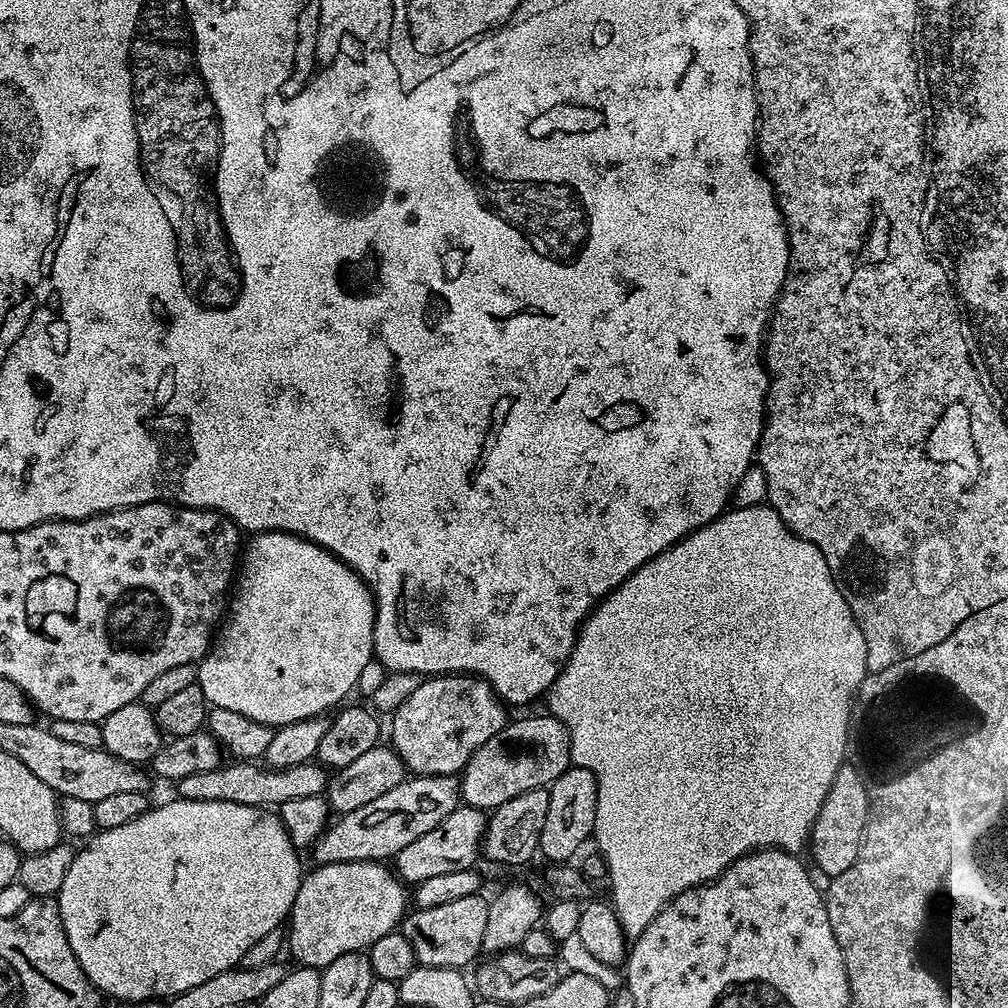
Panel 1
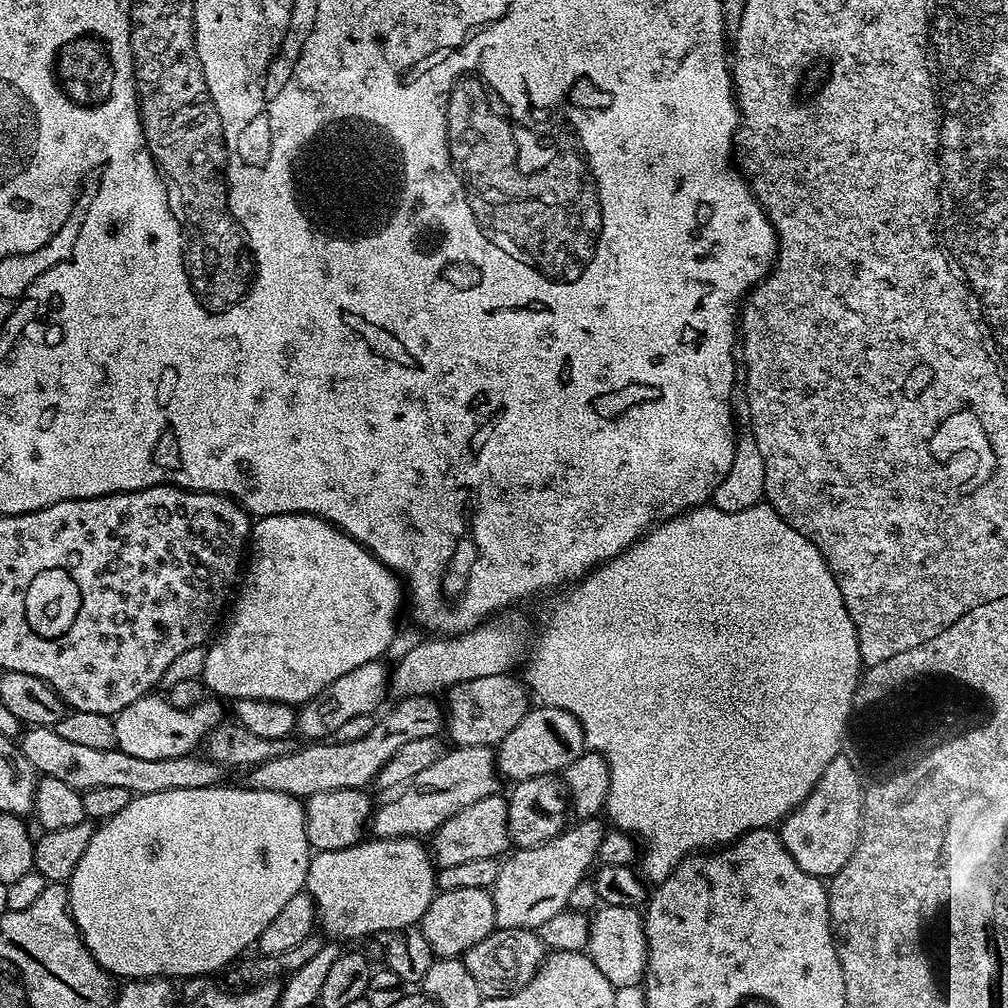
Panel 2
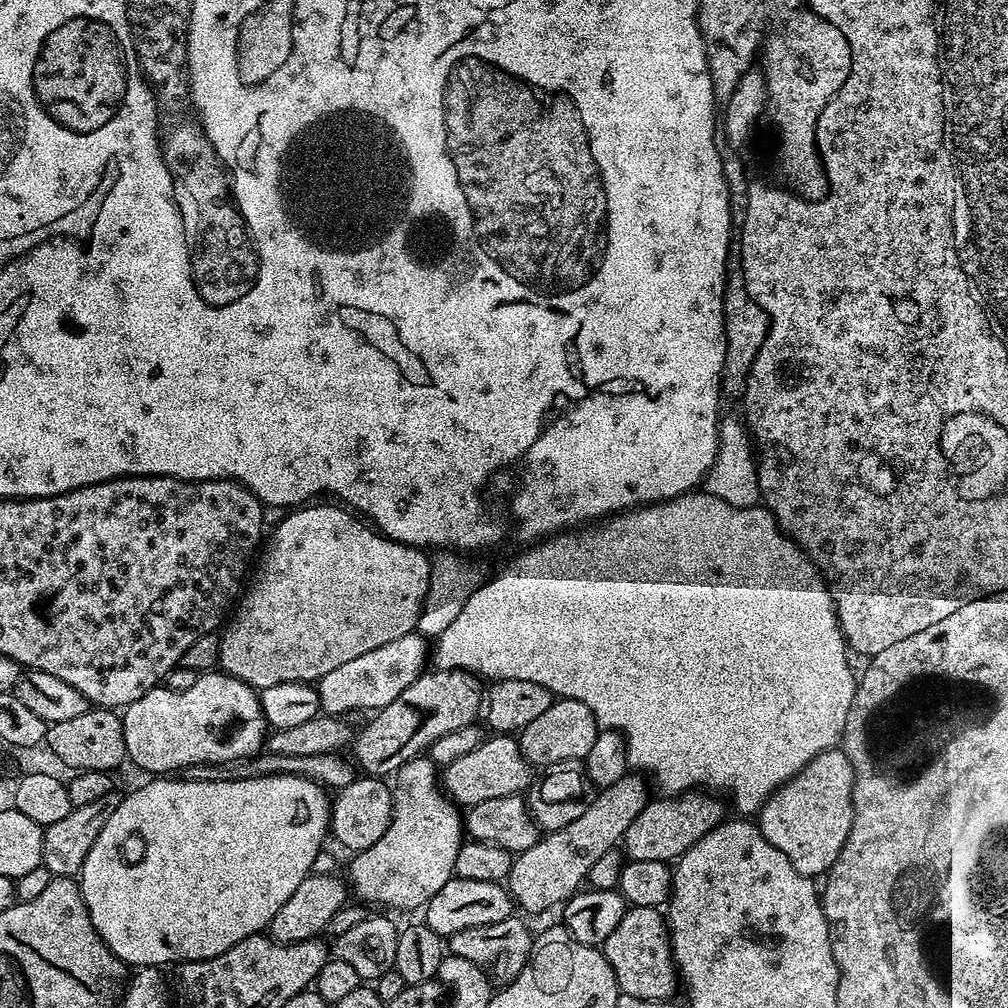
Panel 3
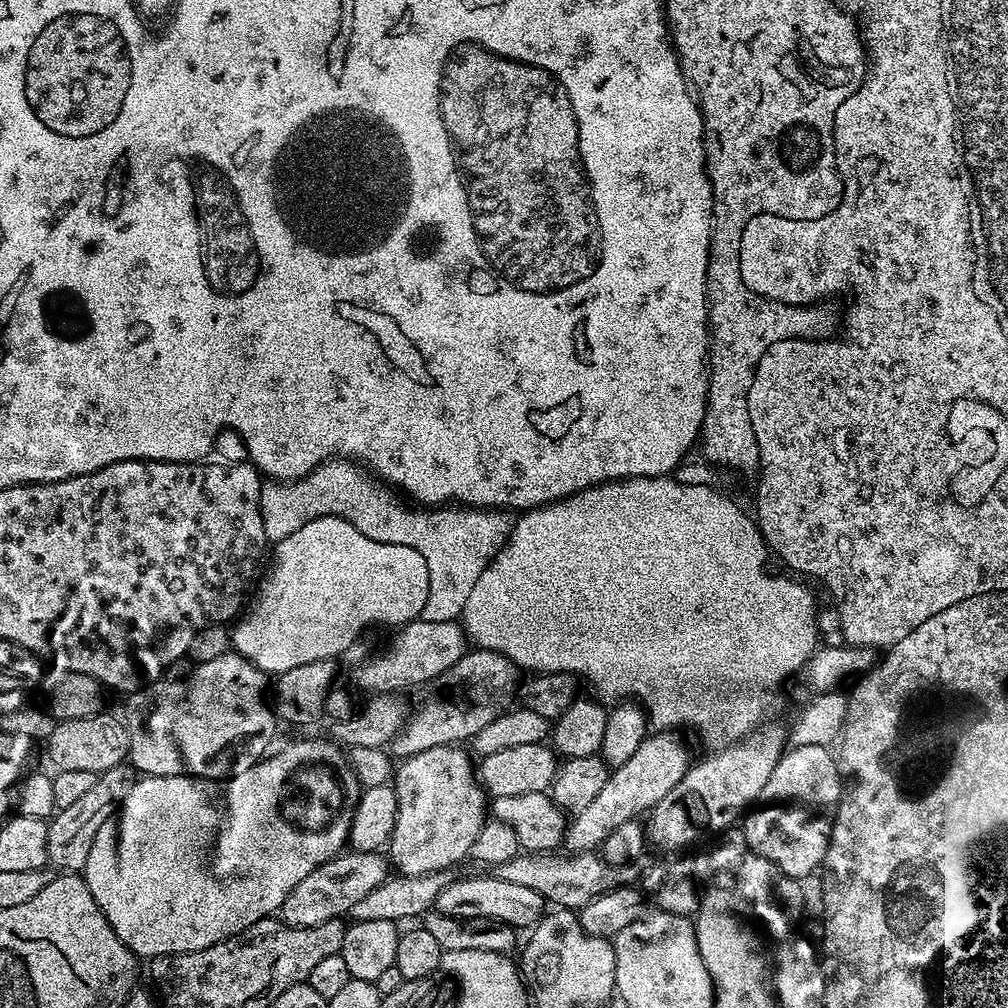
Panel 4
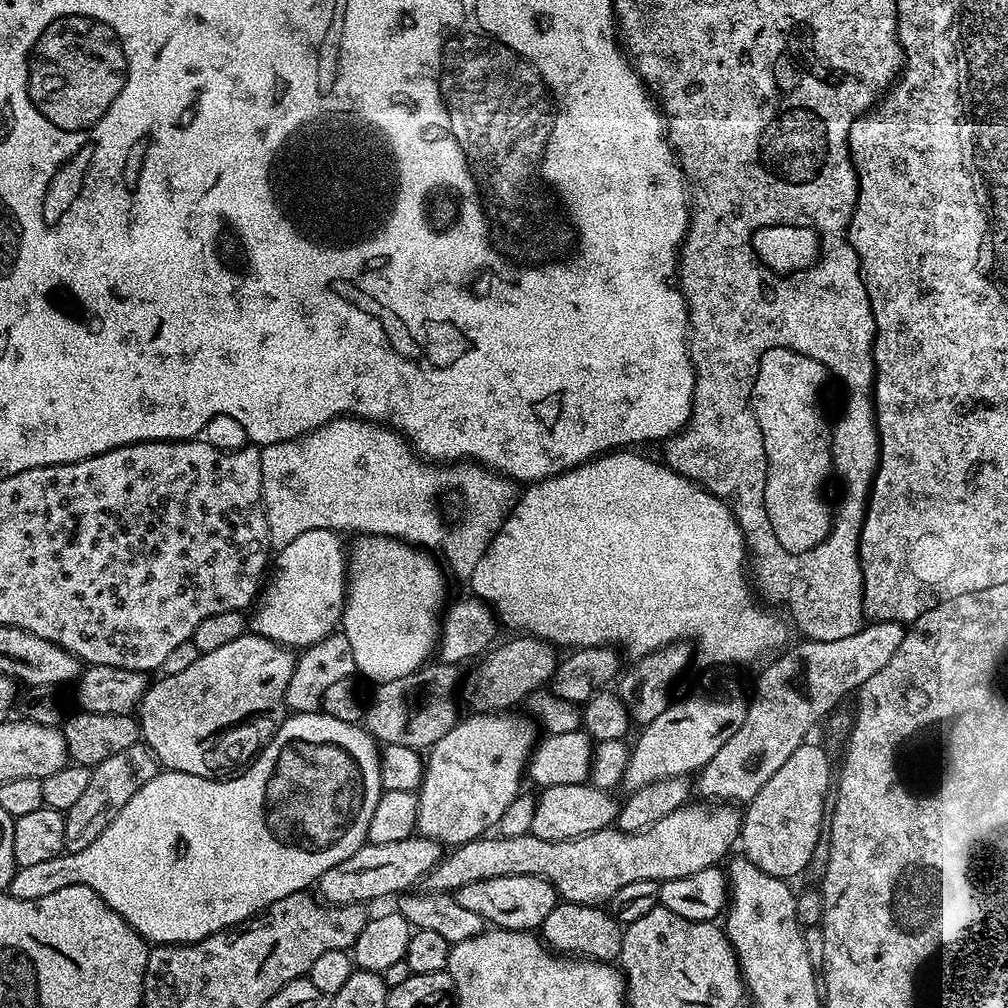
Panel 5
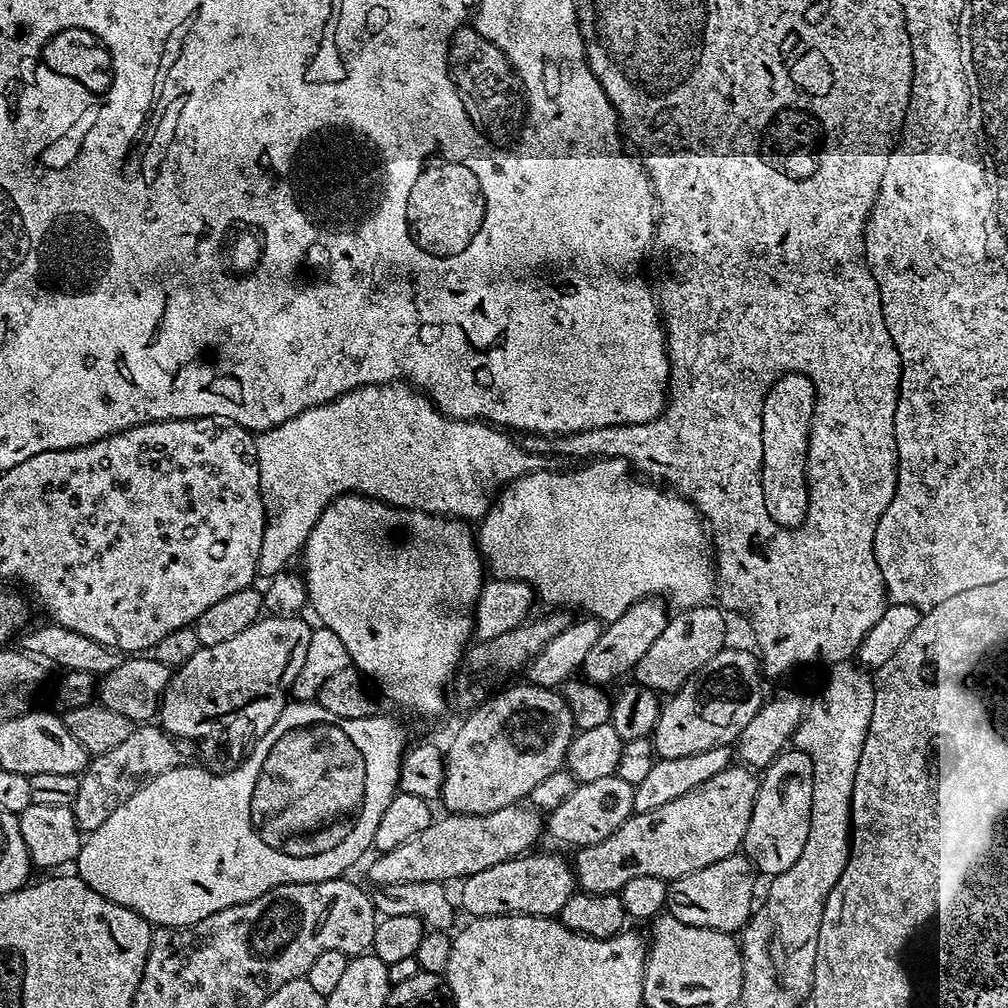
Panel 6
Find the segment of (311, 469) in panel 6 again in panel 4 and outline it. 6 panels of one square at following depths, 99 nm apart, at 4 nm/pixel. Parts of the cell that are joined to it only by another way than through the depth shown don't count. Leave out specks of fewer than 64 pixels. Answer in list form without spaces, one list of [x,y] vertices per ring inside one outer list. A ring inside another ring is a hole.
[[[333,458],[325,460],[301,480],[269,479],[261,483],[262,526],[268,541],[275,545],[282,542],[282,538],[290,538],[290,534],[306,526],[306,522],[314,522],[314,518],[338,516],[358,526],[362,534],[375,541],[410,546],[426,558],[426,567],[430,569],[430,594],[426,594],[423,619],[430,622],[459,621],[482,570],[490,566],[498,550],[502,550],[510,538],[513,513],[499,508],[485,510],[471,506],[407,508],[399,498],[387,483],[381,482],[357,461]]]

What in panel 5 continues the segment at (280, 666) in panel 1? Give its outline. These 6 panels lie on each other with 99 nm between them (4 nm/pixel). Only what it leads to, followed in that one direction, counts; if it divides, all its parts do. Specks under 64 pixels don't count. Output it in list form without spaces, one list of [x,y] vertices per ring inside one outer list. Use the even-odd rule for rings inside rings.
[[[330,528],[306,530],[290,546],[275,553],[274,567],[254,604],[256,617],[250,620],[251,627],[256,627],[255,635],[270,638],[285,648],[303,650],[337,631],[344,615],[348,578],[346,544],[340,539],[341,533]]]

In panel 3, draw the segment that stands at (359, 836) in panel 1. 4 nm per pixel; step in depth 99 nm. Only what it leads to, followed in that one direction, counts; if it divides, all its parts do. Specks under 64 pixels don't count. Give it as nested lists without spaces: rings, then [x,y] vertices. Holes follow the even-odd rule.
[[[492,734],[470,754],[450,762],[442,772],[442,787],[457,805],[471,806],[486,798],[502,798],[523,793],[533,783],[533,765],[520,753],[519,743],[508,734]]]

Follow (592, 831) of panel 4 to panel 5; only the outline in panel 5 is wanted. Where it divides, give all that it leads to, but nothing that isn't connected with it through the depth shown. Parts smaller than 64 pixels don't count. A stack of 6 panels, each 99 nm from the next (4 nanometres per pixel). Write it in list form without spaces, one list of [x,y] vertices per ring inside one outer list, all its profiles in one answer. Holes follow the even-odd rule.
[[[728,674],[722,675],[718,680],[707,684],[698,692],[682,699],[680,702],[669,703],[669,706],[662,714],[658,714],[656,720],[644,726],[636,740],[636,745],[631,745],[628,754],[628,765],[624,771],[622,781],[623,787],[628,790],[635,790],[640,787],[650,786],[651,783],[663,781],[678,776],[685,776],[697,773],[704,768],[706,762],[718,754],[723,743],[727,741],[745,721],[745,714],[748,713],[749,699],[740,688],[739,682]]]

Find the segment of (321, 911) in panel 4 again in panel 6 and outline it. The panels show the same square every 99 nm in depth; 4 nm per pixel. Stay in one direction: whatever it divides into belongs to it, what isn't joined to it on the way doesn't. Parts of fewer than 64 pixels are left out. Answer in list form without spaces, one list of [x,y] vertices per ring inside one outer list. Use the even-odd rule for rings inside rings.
[[[524,802],[481,816],[444,814],[441,820],[440,817],[433,819],[432,825],[410,838],[410,842],[402,842],[402,846],[394,850],[379,853],[368,868],[368,876],[376,886],[427,880],[459,881],[470,874],[478,874],[478,870],[486,870],[486,866],[512,860],[535,849],[540,832],[542,836],[541,813]]]

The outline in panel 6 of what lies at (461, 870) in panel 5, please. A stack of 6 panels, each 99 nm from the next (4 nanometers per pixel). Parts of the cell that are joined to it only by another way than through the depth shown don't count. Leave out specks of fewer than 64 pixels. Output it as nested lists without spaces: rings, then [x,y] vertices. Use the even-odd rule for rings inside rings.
[[[729,766],[709,781],[702,782],[696,789],[675,798],[672,802],[658,806],[653,812],[633,814],[621,828],[610,834],[610,838],[579,849],[575,853],[576,860],[574,859],[577,885],[585,892],[607,896],[619,893],[631,879],[641,878],[642,875],[653,875],[654,878],[671,882],[728,856],[737,855],[744,843],[746,826],[750,822],[750,814],[754,810],[756,796],[760,790],[757,773],[751,767],[739,767]]]

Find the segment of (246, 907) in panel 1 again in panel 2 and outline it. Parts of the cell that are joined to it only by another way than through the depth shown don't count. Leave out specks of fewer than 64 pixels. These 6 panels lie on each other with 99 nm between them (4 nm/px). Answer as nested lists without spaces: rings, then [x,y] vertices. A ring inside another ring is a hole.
[[[217,786],[214,788],[199,788],[198,790],[162,790],[158,794],[146,794],[145,796],[133,796],[130,806],[120,810],[118,814],[114,814],[114,818],[103,821],[93,831],[90,838],[90,846],[86,846],[86,854],[82,854],[82,858],[78,862],[78,866],[74,870],[72,880],[80,883],[80,912],[78,908],[78,923],[80,931],[85,941],[92,942],[88,944],[88,949],[93,958],[99,962],[101,968],[105,968],[113,978],[119,978],[121,981],[146,980],[156,977],[177,978],[176,976],[184,976],[183,978],[208,978],[211,972],[223,973],[229,966],[237,963],[255,945],[256,939],[262,934],[262,930],[266,930],[266,926],[270,926],[270,922],[274,922],[274,918],[278,918],[278,914],[282,911],[282,906],[286,906],[286,902],[290,902],[290,898],[294,898],[294,894],[305,891],[308,883],[308,861],[310,859],[310,849],[308,839],[306,838],[306,818],[304,817],[304,805],[299,799],[285,792],[278,790],[258,790],[241,786],[241,788],[228,788],[229,786]]]

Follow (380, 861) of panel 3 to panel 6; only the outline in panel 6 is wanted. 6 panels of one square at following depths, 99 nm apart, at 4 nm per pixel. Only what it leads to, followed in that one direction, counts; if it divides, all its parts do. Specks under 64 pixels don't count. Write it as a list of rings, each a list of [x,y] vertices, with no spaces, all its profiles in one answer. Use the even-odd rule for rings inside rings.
[[[521,682],[521,684],[513,683],[511,686],[505,687],[503,690],[497,691],[488,697],[483,704],[477,704],[475,708],[467,713],[468,716],[464,720],[464,725],[456,732],[456,737],[452,740],[448,752],[446,748],[446,769],[444,771],[444,786],[442,789],[442,804],[445,804],[447,811],[452,814],[461,816],[481,816],[482,814],[490,814],[494,810],[502,810],[511,804],[519,804],[530,794],[530,790],[534,790],[534,786],[538,786],[538,782],[542,782],[542,778],[550,778],[550,774],[554,774],[559,768],[565,767],[568,759],[568,748],[572,744],[572,737],[576,735],[578,729],[576,727],[576,719],[572,716],[572,711],[567,701],[564,700],[563,691],[556,688],[543,688],[537,684]]]

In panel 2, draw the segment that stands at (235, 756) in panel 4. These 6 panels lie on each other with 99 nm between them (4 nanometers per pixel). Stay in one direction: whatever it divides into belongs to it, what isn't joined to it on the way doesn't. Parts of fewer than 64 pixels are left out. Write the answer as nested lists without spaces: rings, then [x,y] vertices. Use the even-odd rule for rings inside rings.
[[[149,694],[130,702],[117,712],[112,725],[116,735],[116,747],[134,758],[178,758],[197,751],[210,734],[220,727],[226,716],[226,708],[216,698],[205,698],[193,708],[176,709],[163,695]]]

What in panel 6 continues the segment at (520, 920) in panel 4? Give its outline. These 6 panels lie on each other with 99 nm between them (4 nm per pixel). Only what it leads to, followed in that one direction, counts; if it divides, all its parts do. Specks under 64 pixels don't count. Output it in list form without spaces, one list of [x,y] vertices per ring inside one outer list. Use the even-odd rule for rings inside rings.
[[[536,850],[533,851],[531,854],[516,856],[512,860],[507,860],[506,862],[498,862],[494,866],[486,866],[486,870],[478,870],[478,874],[470,874],[469,876],[463,877],[462,883],[459,885],[459,887],[461,886],[460,900],[458,896],[459,907],[461,909],[463,909],[462,907],[464,907],[465,910],[469,912],[467,915],[472,918],[479,918],[482,916],[551,916],[553,918],[559,917],[562,906],[566,906],[566,902],[577,891],[578,885],[576,883],[576,873],[574,871],[573,865],[569,863],[569,861],[567,864],[567,862],[564,861],[558,853],[540,851],[541,850]]]

